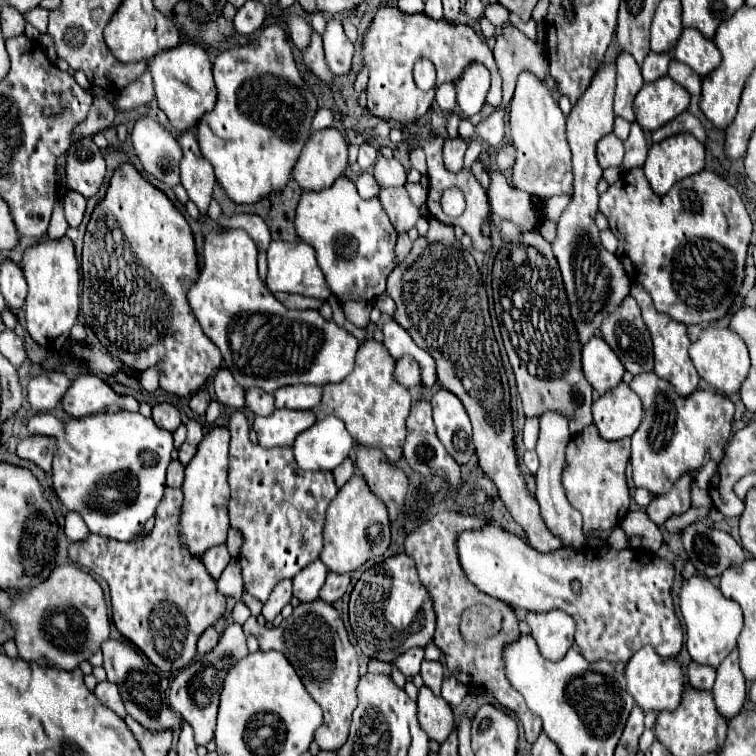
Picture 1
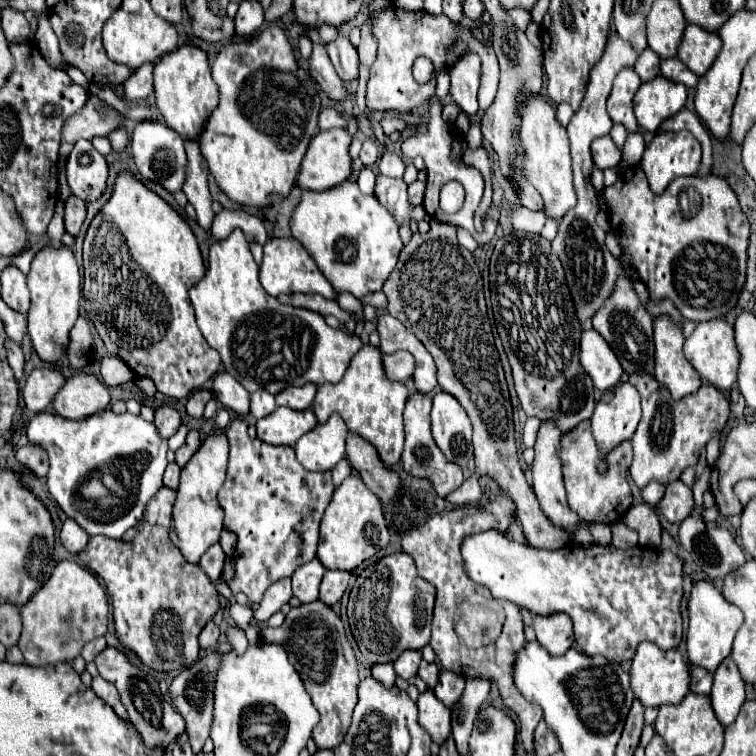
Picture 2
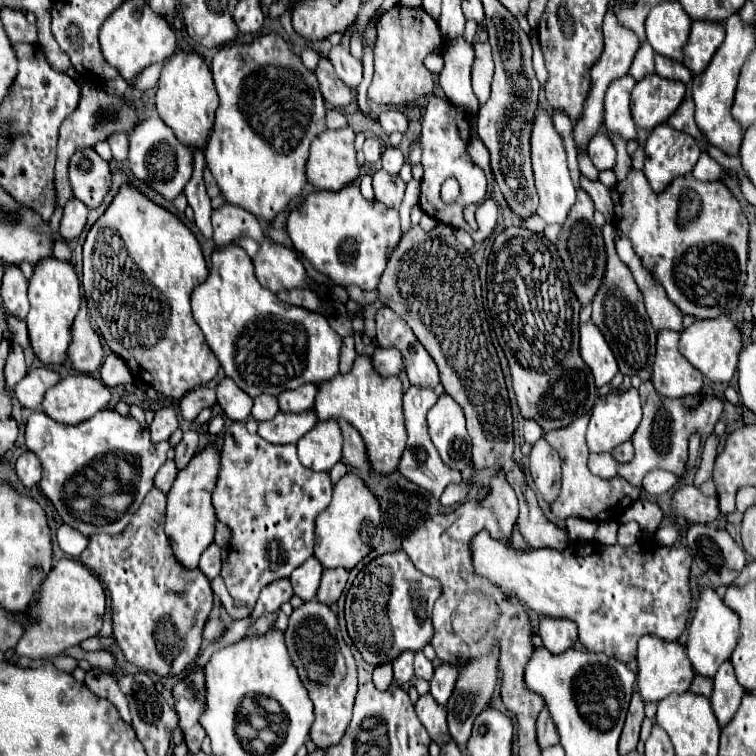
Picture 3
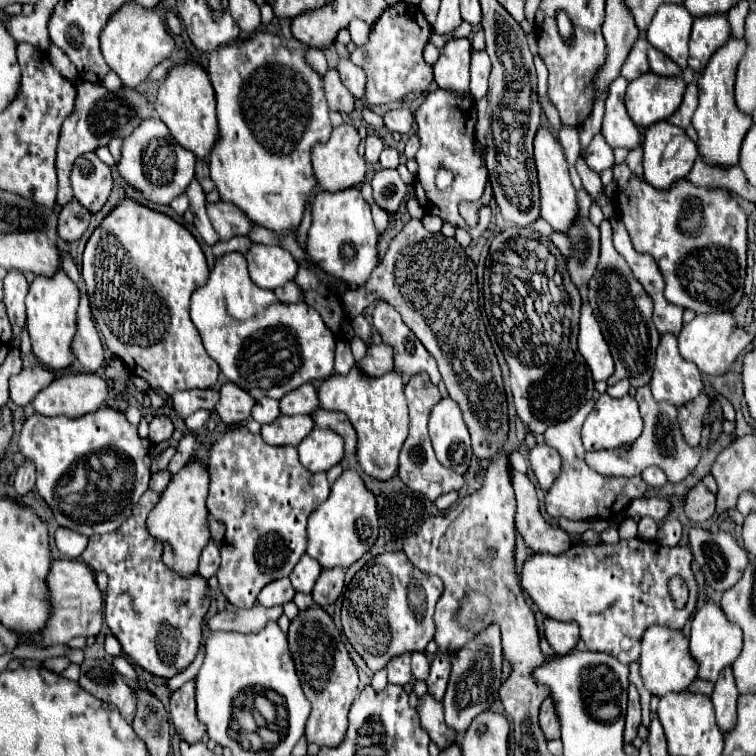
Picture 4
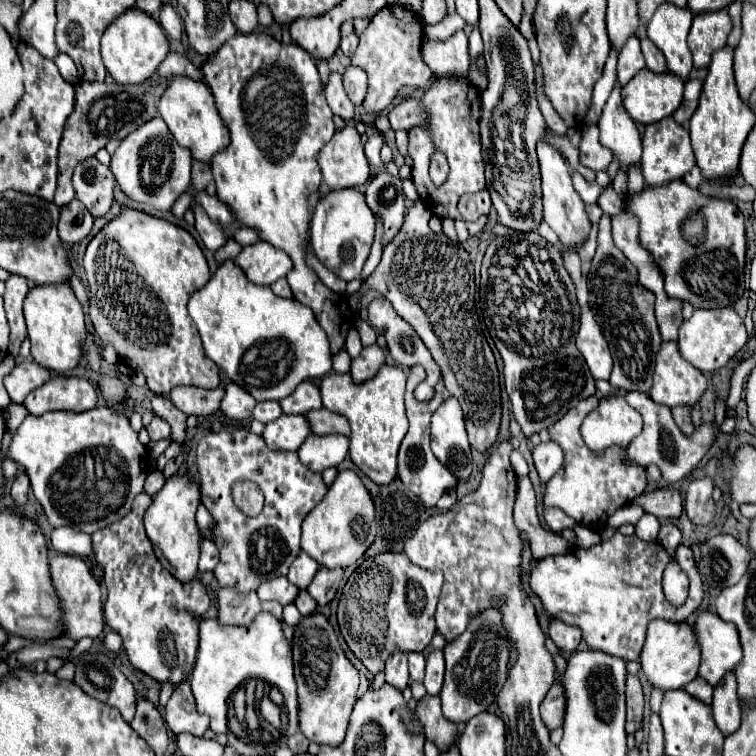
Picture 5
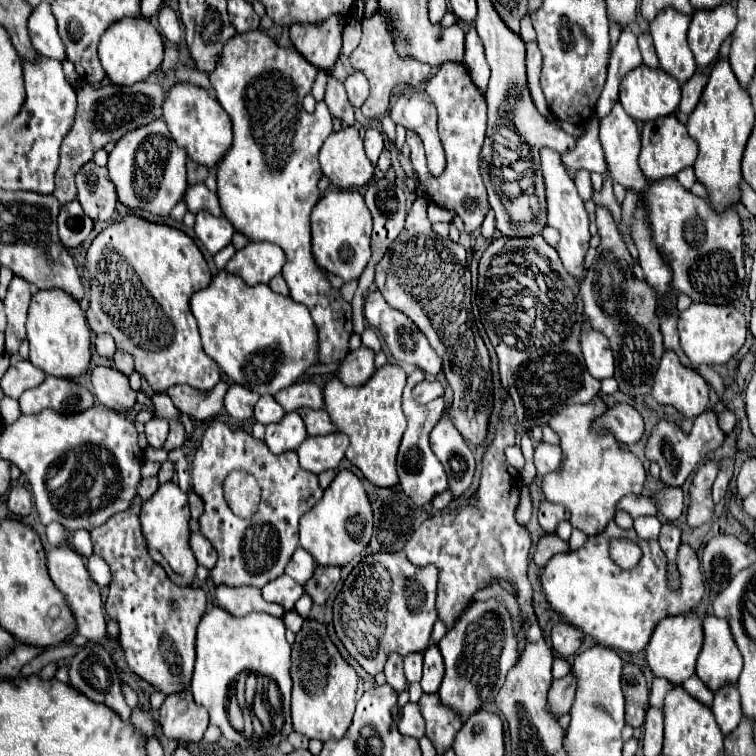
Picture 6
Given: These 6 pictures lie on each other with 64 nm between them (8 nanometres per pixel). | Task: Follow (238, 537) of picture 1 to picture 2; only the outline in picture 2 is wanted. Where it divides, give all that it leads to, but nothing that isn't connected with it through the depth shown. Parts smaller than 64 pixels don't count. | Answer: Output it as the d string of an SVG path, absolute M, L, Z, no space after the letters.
M224 528L224 532L222 532L222 542L220 542L220 545L226 556L229 558L234 557L234 548L236 545L236 540L236 534L234 534L234 532L230 532L228 528Z

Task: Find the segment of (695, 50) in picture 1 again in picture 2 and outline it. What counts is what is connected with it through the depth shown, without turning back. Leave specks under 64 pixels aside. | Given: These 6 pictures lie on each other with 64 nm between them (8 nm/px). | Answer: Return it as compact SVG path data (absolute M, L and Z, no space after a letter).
M688 24L684 32L684 40L678 48L678 58L698 76L702 76L720 52L722 40L718 32L708 32L702 26Z

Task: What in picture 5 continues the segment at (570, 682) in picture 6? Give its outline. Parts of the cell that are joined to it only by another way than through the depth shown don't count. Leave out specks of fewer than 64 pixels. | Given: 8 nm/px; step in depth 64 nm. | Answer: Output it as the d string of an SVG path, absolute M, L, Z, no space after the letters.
M554 682L552 688L548 690L540 712L542 712L542 720L548 724L550 730L556 730L562 720L564 720L564 710L566 710L566 696L564 696L564 688L560 682Z

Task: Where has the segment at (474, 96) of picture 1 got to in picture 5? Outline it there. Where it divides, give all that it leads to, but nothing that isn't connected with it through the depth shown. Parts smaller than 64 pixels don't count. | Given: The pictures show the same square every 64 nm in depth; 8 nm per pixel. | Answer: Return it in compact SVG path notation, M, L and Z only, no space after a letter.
M422 30L422 42L420 42L420 54L422 60L432 68L436 76L442 74L460 74L468 76L468 38L464 30L454 32L448 40L430 40L426 36L426 30Z

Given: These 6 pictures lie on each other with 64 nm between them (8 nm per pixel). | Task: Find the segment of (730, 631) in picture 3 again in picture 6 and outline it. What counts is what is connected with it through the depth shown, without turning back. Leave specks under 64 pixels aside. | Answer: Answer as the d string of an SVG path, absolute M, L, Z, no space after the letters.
M704 616L704 644L696 660L696 676L712 690L735 684L740 674L740 650L728 632L728 622Z

